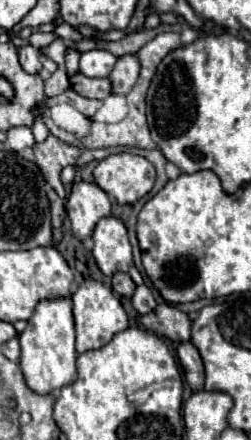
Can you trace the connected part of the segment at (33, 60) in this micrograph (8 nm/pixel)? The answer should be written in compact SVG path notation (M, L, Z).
M23 43L19 47L19 61L21 61L21 67L27 71L27 73L37 73L41 71L41 63L39 63L39 49L35 49L31 43Z

